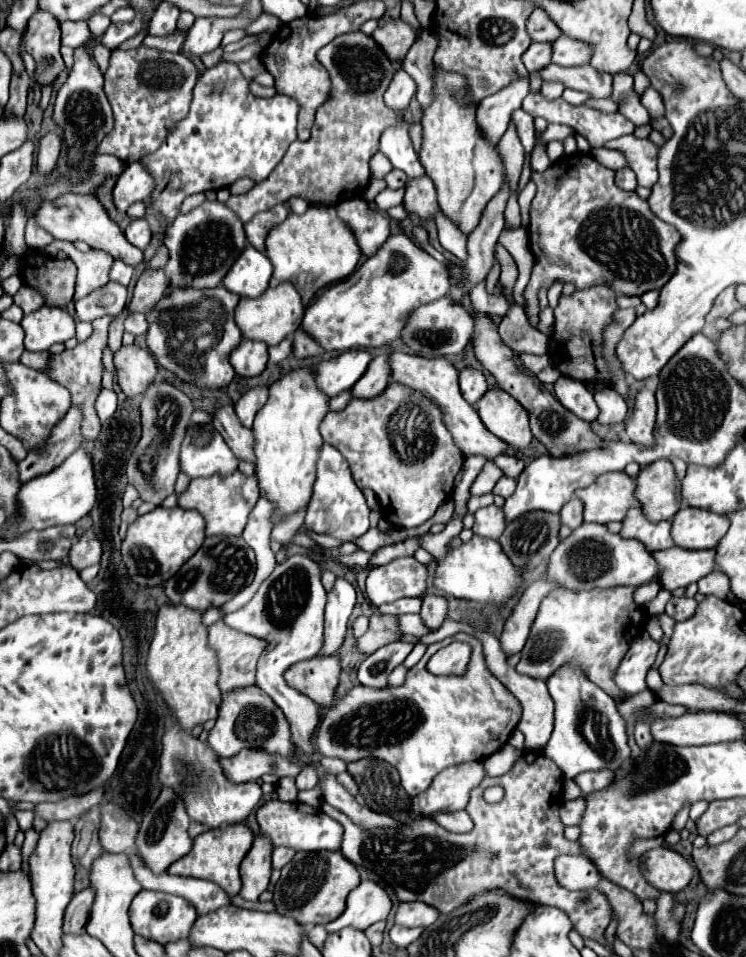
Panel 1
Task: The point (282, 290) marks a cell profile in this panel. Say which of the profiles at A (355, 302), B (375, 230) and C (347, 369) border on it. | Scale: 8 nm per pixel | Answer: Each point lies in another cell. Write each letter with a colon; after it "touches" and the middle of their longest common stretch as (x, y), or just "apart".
A: touches (302, 317)
B: apart
C: apart

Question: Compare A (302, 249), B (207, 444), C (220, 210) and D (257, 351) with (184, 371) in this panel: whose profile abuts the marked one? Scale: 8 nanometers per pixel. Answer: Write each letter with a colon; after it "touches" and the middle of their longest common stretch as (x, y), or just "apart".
A: apart
B: apart
C: touches (195, 287)
D: touches (231, 354)

